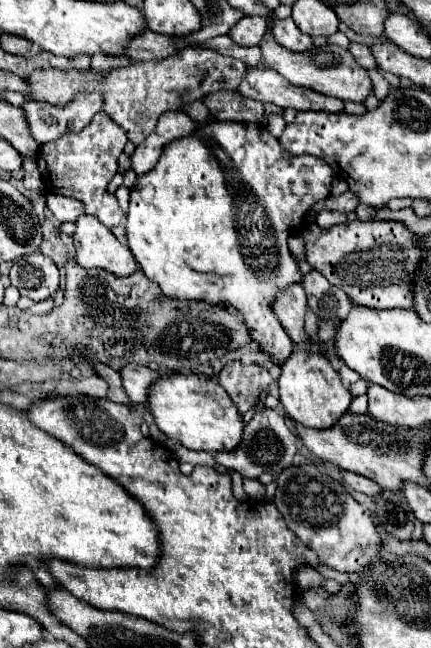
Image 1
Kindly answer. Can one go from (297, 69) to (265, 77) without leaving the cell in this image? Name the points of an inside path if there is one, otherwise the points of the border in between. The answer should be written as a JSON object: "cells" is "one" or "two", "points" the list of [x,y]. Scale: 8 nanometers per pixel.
{"cells":"two","points":[[263,65],[273,68],[296,86],[303,86],[304,88],[315,90],[317,93],[333,96],[343,101]]}

